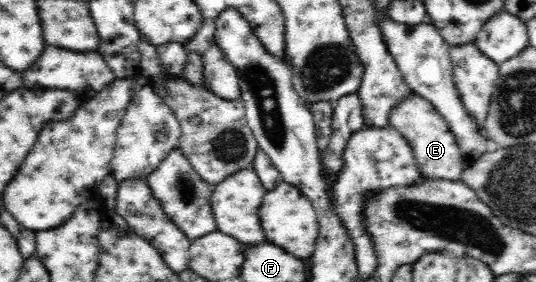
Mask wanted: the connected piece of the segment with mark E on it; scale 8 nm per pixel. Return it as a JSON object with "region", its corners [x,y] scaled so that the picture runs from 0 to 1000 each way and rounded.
{"region":[[[769,330],[731,387],[729,443],[750,475],[769,521],[769,546],[784,613],[787,613],[787,635],[860,638],[866,599],[877,574],[854,518],[834,426],[802,358],[787,348],[787,337],[780,330]]]}

